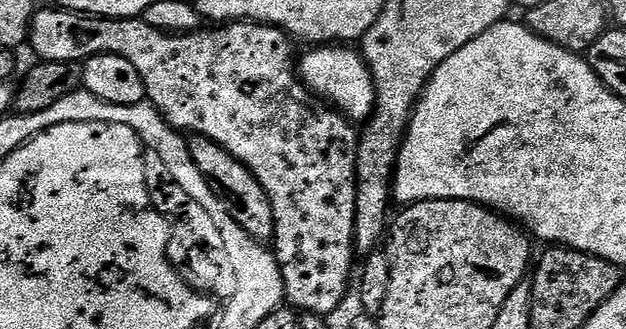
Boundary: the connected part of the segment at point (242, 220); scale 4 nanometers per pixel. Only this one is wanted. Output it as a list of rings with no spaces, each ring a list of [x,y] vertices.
[[[192,134],[188,138],[188,147],[190,156],[194,156],[194,164],[198,164],[198,172],[206,176],[210,188],[222,200],[226,212],[230,212],[230,216],[234,216],[234,220],[238,220],[238,224],[242,224],[242,228],[246,228],[246,232],[254,237],[271,239],[276,233],[276,225],[274,212],[270,208],[270,196],[266,196],[262,184],[258,184],[254,172],[250,172],[250,168],[246,168],[246,164],[232,156],[226,148],[202,134]]]

